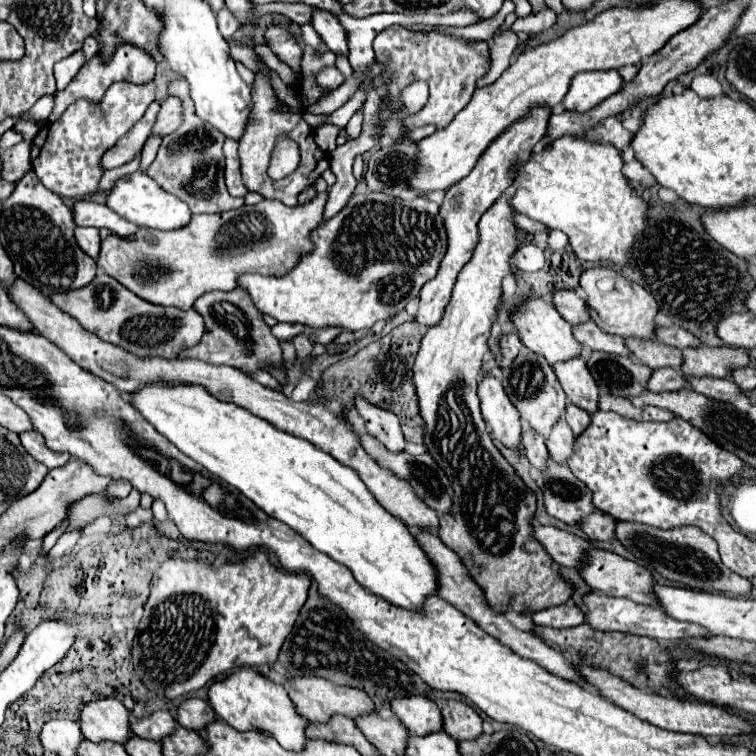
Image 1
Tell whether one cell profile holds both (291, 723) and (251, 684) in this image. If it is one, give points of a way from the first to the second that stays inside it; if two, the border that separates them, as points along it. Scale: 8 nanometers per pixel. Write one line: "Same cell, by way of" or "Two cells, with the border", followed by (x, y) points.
Same cell, by way of (266, 703)

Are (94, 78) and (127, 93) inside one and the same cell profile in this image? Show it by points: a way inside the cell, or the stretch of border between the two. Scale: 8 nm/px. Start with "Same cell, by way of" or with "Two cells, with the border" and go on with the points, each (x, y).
Two cells, with the border (68, 108), (82, 99), (88, 100), (88, 103), (100, 104), (105, 92), (113, 84), (119, 82), (139, 85), (154, 81)

